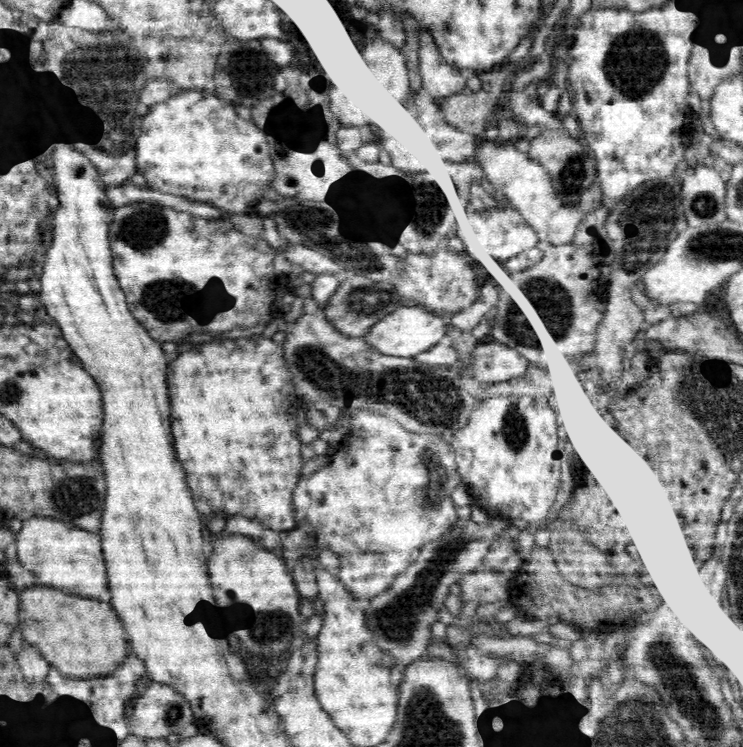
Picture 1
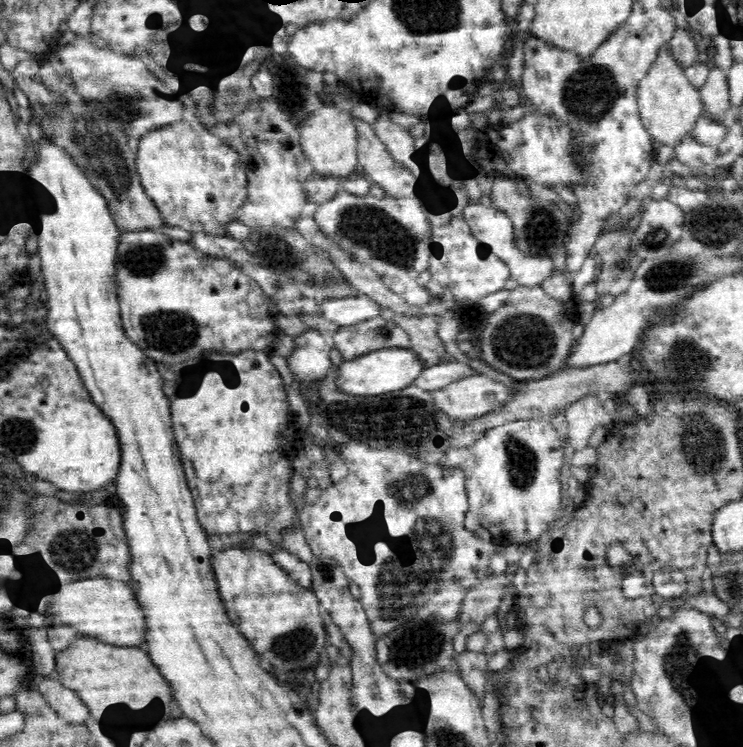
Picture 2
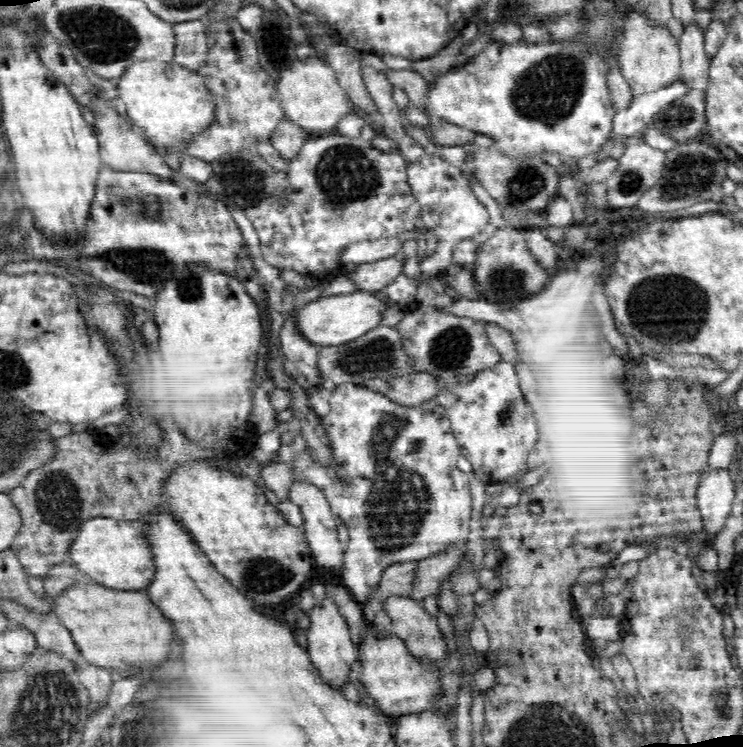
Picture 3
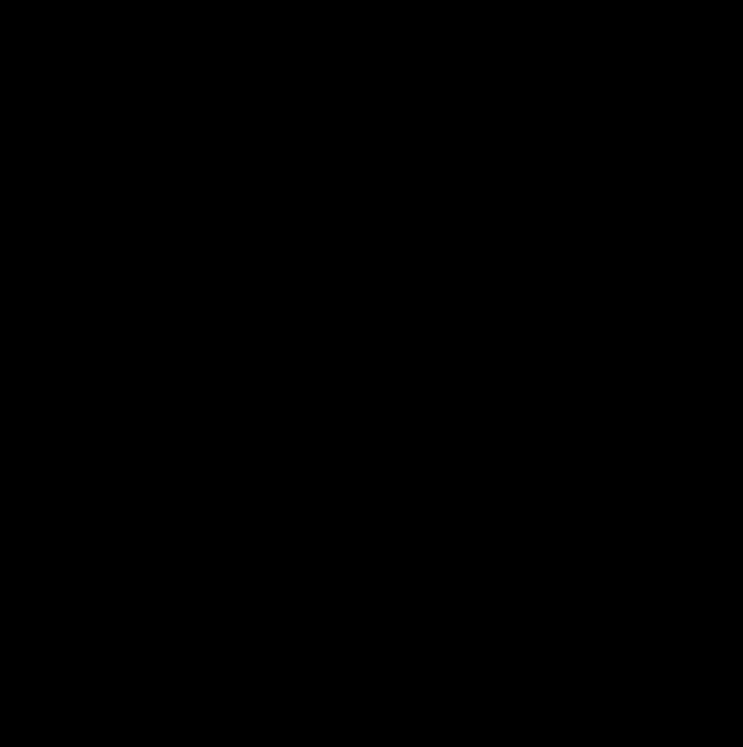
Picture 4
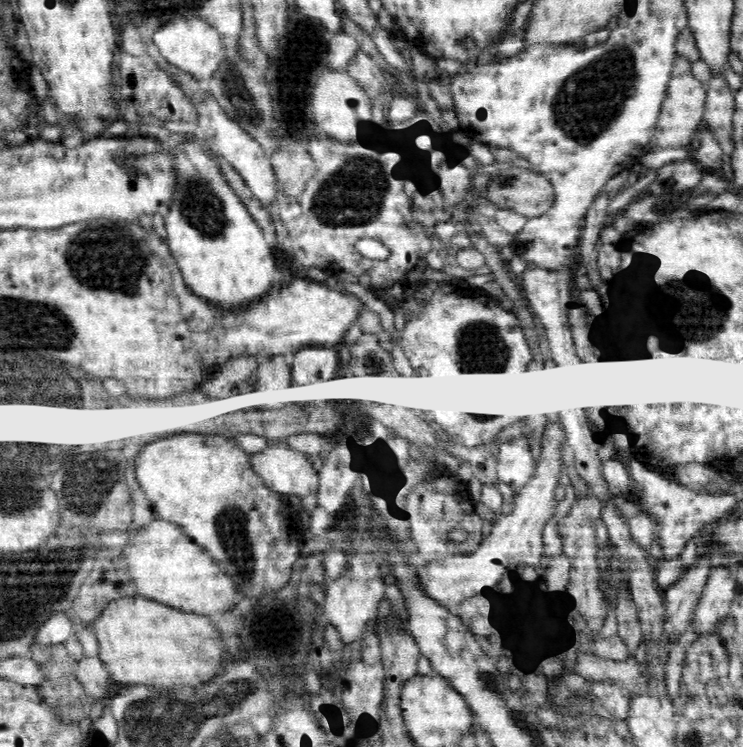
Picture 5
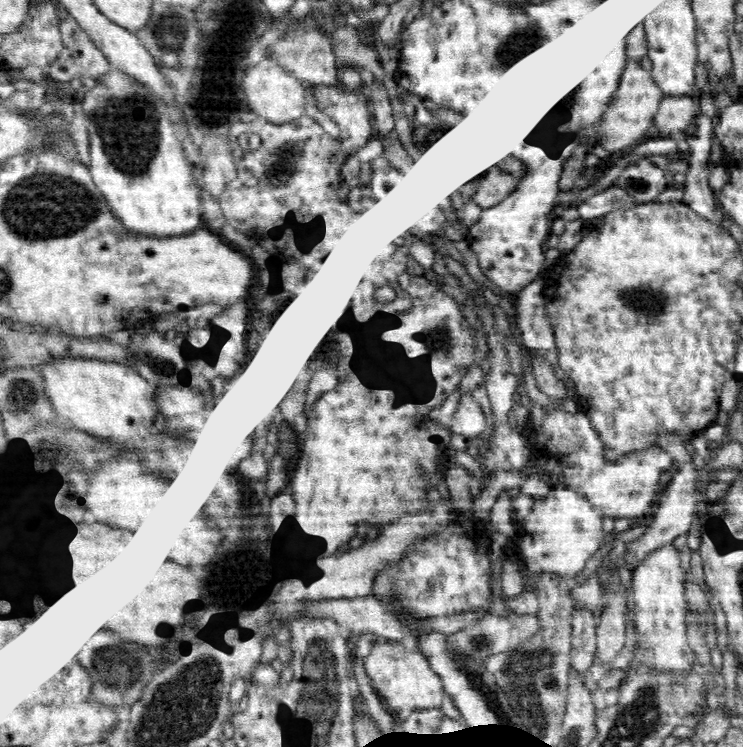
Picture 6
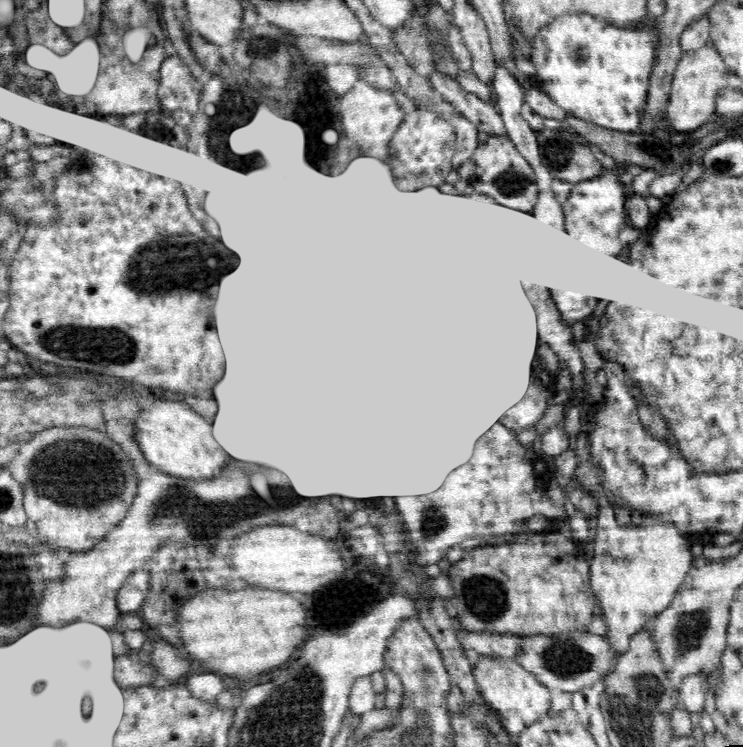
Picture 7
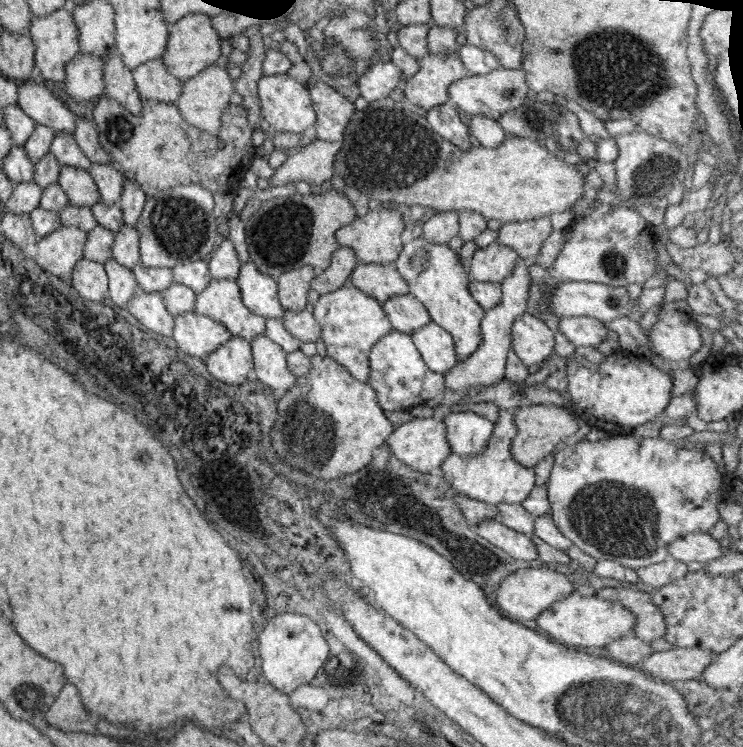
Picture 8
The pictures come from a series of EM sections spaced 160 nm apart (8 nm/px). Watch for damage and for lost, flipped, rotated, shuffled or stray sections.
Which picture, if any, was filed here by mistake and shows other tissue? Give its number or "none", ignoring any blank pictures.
8

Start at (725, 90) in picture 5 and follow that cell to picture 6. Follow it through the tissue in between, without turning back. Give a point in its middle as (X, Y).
(675, 114)

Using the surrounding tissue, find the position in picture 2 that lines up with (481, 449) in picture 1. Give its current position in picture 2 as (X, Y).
(484, 480)

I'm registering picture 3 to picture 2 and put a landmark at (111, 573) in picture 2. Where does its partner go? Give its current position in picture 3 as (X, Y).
(96, 517)

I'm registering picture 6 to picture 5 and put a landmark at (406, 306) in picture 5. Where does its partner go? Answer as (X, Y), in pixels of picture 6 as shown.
(367, 299)

